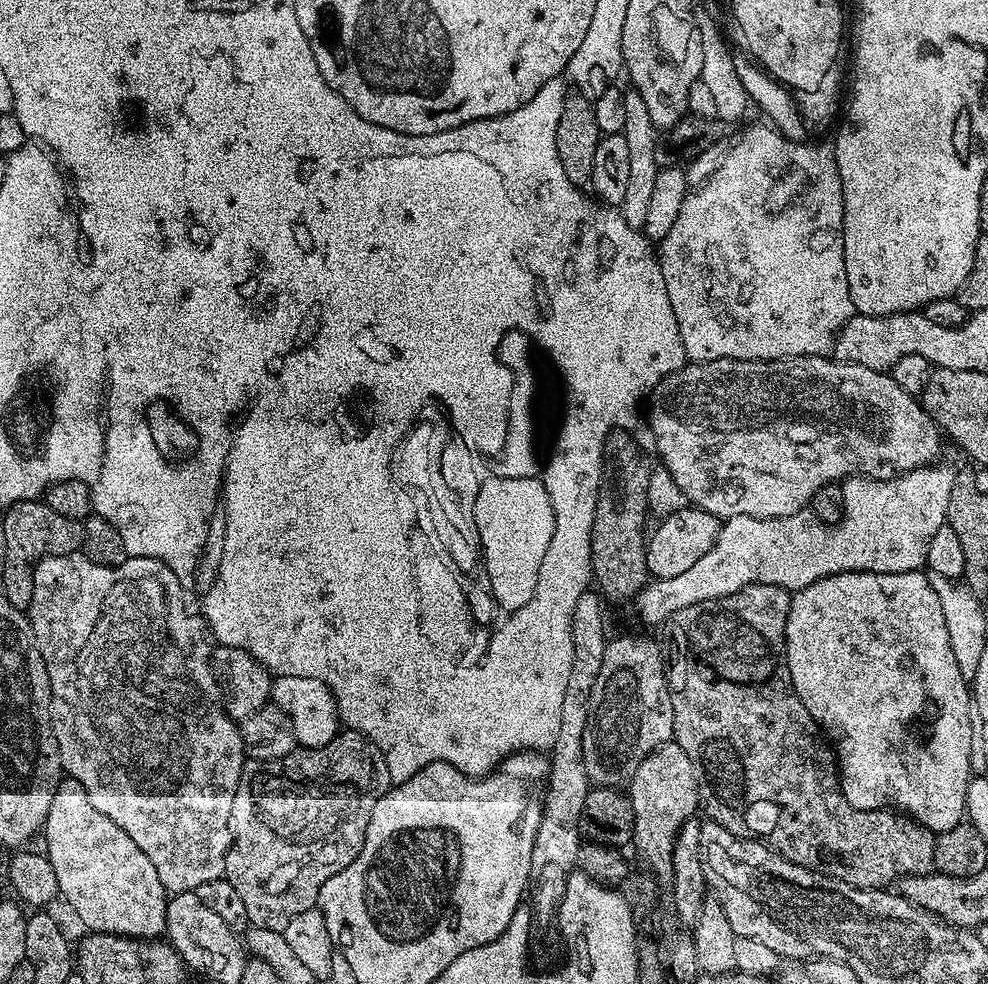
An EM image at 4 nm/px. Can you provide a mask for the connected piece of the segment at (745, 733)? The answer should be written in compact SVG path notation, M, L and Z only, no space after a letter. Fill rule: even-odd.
M751 584L729 596L698 602L694 606L686 606L686 610L678 610L678 614L674 614L671 618L671 627L676 627L672 632L673 638L676 639L672 644L673 660L670 660L670 671L667 673L668 689L674 706L672 735L674 743L682 746L682 750L686 750L686 754L692 759L692 765L696 771L696 781L700 787L703 811L708 811L707 819L709 821L721 824L735 836L741 836L743 840L759 840L779 852L780 855L785 856L790 862L801 864L803 868L815 868L817 872L825 872L827 876L833 876L842 882L853 884L855 888L884 890L895 885L902 876L926 876L934 868L934 846L937 833L922 826L911 816L901 814L896 810L883 808L869 812L858 810L854 806L850 806L850 802L846 802L846 798L842 794L836 753L830 747L824 733L814 722L810 710L806 710L806 706L802 706L802 698L798 698L798 694L790 682L790 666L786 662L784 635L792 598L793 593L782 586Z

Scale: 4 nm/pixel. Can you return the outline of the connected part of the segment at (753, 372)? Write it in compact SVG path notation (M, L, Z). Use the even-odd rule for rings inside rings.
M827 355L791 356L789 360L731 360L718 358L714 362L685 363L684 367L662 378L646 400L648 424L652 427L652 440L660 451L659 463L674 478L681 497L689 505L706 510L718 518L753 516L759 520L772 520L775 516L793 516L811 505L814 494L828 484L843 481L859 473L872 480L889 480L915 468L933 463L940 452L942 433L917 397L906 394L888 372L870 370L857 364L841 364Z

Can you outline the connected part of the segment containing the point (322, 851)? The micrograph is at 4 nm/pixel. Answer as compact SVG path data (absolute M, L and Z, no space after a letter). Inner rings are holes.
M351 730L337 732L335 738L321 748L297 747L296 751L286 754L282 758L248 760L240 775L238 790L234 794L234 807L230 809L232 844L228 847L226 854L224 876L230 882L230 886L234 886L234 890L238 890L238 895L242 897L249 925L254 928L283 932L286 922L290 918L294 918L294 914L302 914L302 910L317 907L320 903L320 887L326 882L330 882L330 878L334 878L334 874L346 870L346 866L350 866L350 862L354 862L354 858L358 858L366 838L366 826L370 826L370 814L374 814L374 806L378 802L378 798L384 795L389 787L390 777L382 748L372 744L369 737L363 736L361 732Z

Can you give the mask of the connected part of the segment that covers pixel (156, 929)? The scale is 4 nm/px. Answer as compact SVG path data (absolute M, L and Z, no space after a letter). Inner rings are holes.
M61 779L54 794L54 802L50 802L50 814L46 814L43 836L42 848L54 866L60 896L72 907L73 914L85 924L88 932L133 936L135 940L155 940L165 935L166 910L170 896L164 891L162 878L158 878L158 870L154 870L154 862L150 862L150 858L146 858L146 854L138 850L134 838L130 838L130 834L126 834L126 830L122 830L118 822L110 822L106 814L101 814L88 801L86 790L77 780Z

